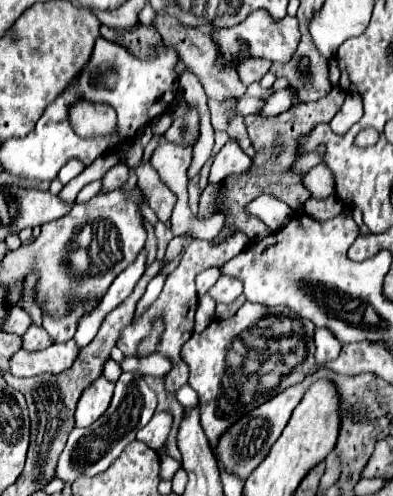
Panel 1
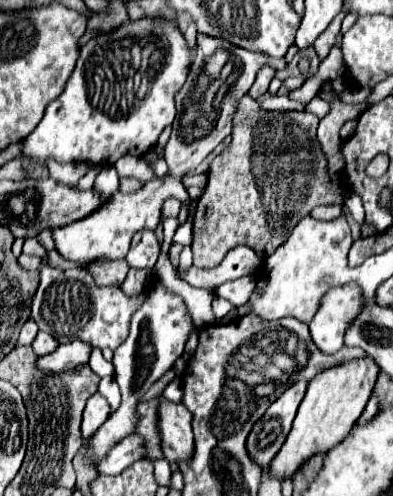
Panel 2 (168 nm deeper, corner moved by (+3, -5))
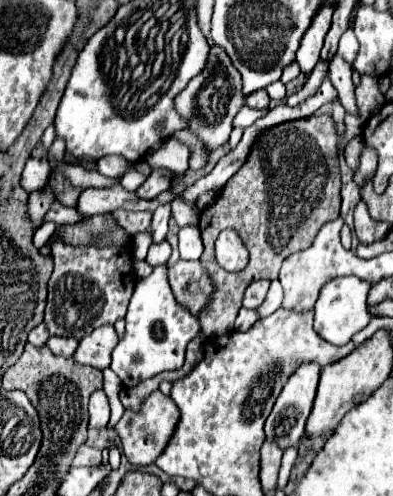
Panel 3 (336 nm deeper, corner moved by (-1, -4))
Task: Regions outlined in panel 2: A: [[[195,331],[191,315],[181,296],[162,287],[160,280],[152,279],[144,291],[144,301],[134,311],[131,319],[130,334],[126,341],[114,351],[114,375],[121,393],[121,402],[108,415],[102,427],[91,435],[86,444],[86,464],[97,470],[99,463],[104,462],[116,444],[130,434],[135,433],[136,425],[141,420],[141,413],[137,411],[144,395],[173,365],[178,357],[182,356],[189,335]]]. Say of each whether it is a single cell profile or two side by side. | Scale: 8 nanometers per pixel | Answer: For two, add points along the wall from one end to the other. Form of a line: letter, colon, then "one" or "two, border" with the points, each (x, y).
A: one

